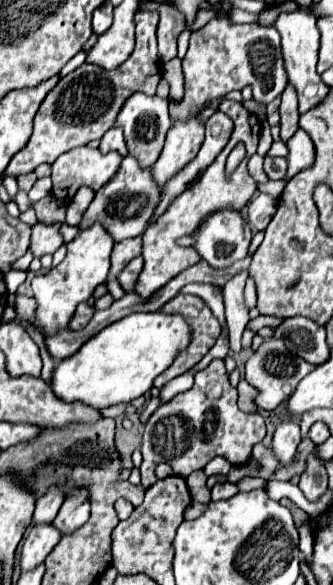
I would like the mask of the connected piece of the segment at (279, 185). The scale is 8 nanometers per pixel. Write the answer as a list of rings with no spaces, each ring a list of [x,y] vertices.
[[[283,179],[281,181],[269,181],[269,183],[257,183],[257,191],[265,191],[269,195],[281,195],[285,183]]]

